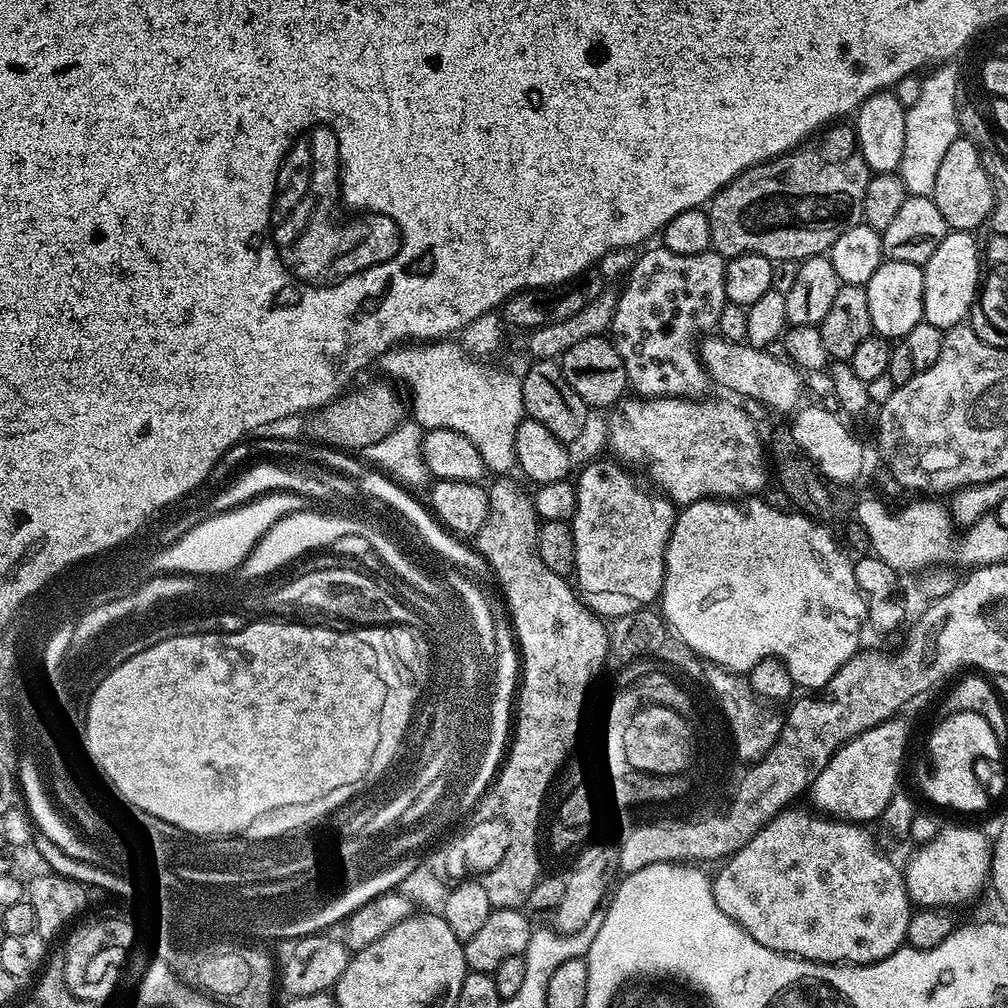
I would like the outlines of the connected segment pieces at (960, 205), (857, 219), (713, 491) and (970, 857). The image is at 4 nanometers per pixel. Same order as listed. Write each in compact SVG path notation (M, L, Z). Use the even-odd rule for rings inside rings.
M957 138L938 165L938 179L934 182L931 197L938 210L942 210L942 218L946 218L949 229L972 232L979 224L981 227L992 214L992 178L989 169L984 169L984 160L980 156L983 156L981 149L976 145Z
M840 122L821 131L819 136L817 144L797 146L783 156L774 156L763 164L753 164L745 172L739 172L712 197L706 211L710 218L710 238L715 251L725 258L757 252L773 262L799 262L811 256L825 255L842 233L863 221L870 171L856 140L855 127L848 125L847 128L844 122Z
M650 396L636 399L638 400L631 400L631 398L621 400L618 405L620 413L608 424L608 444L612 447L613 452L611 455L621 465L627 466L629 469L637 468L638 471L645 472L661 488L657 489L667 499L675 502L677 505L687 506L696 500L709 498L740 498L736 496L752 498L757 494L763 493L764 489L770 484L770 464L766 459L766 448L762 443L762 436L760 440L760 432L756 429L759 428L757 421L751 420L739 403L731 404L728 400L700 400L704 398L681 398L679 396Z
M941 827L933 840L915 849L908 869L903 869L908 899L924 910L952 910L955 904L968 904L990 880L992 844L976 828Z

